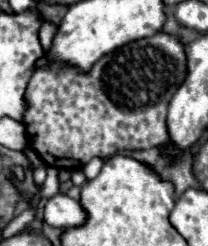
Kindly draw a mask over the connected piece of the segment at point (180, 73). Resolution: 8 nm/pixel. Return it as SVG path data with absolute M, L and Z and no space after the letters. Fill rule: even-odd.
M158 32L150 38L142 38L142 40L134 40L130 44L124 44L120 46L118 50L112 50L110 54L102 56L88 72L80 72L72 66L64 66L64 64L58 64L58 62L52 62L52 64L46 64L42 68L38 68L34 72L34 76L30 78L28 82L28 88L26 88L26 100L28 100L28 110L24 114L24 126L26 126L26 132L30 134L28 136L28 144L30 148L44 160L44 164L48 166L54 166L58 170L66 168L66 170L80 170L84 168L92 158L102 158L106 160L108 156L114 156L118 152L124 152L124 150L150 150L150 148L156 148L156 146L164 146L168 142L168 130L166 130L166 112L168 112L168 104L176 92L176 88L180 88L180 84L184 82L184 76L188 74L188 58L186 58L186 52L184 52L184 42L178 38L178 36L172 36L172 34L166 34L166 32Z

